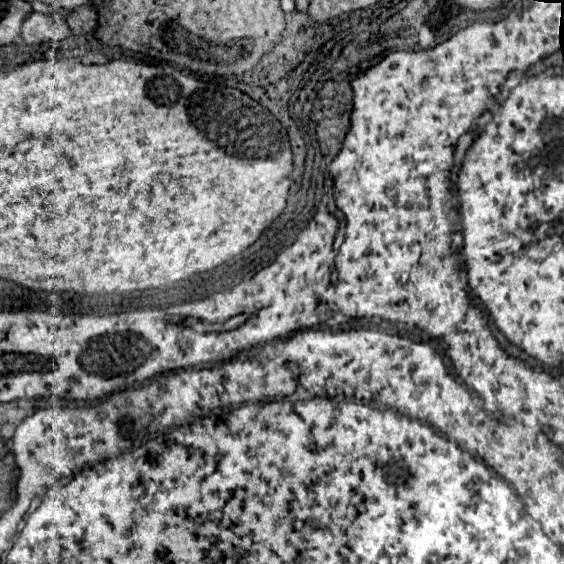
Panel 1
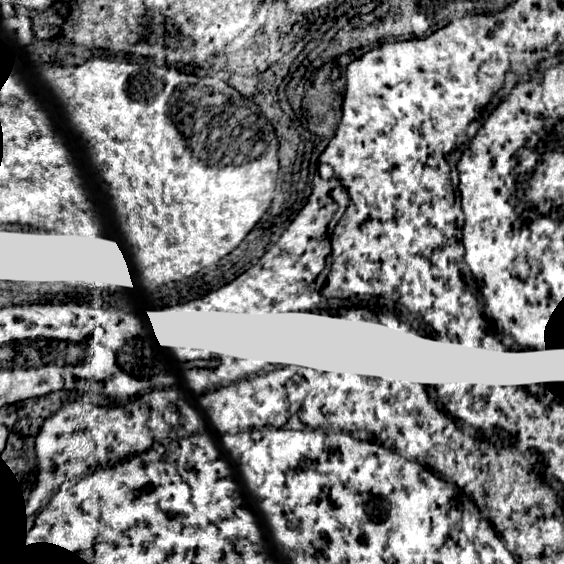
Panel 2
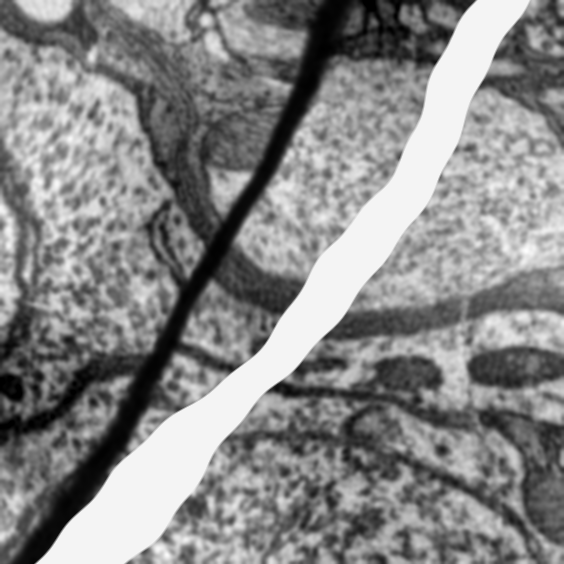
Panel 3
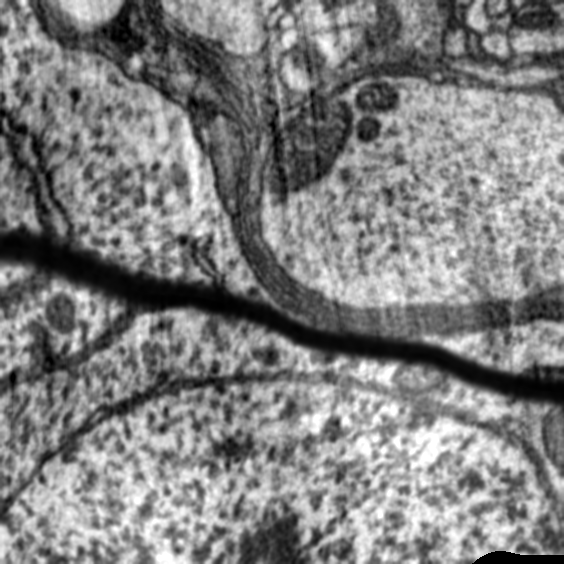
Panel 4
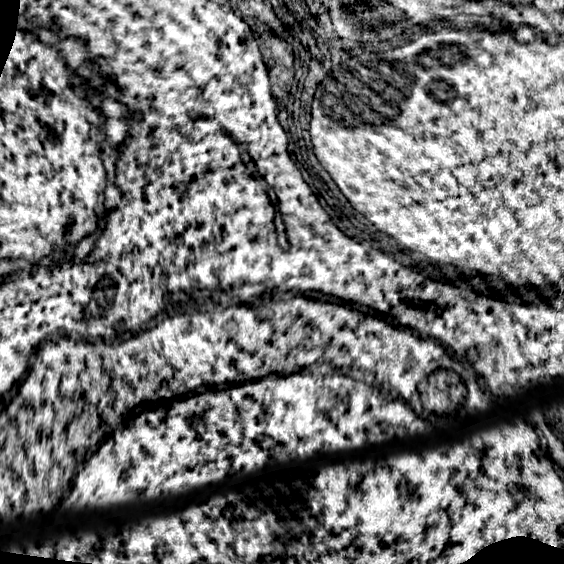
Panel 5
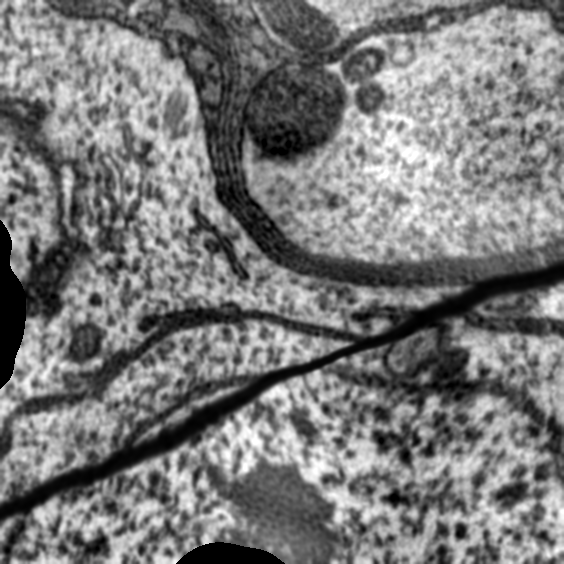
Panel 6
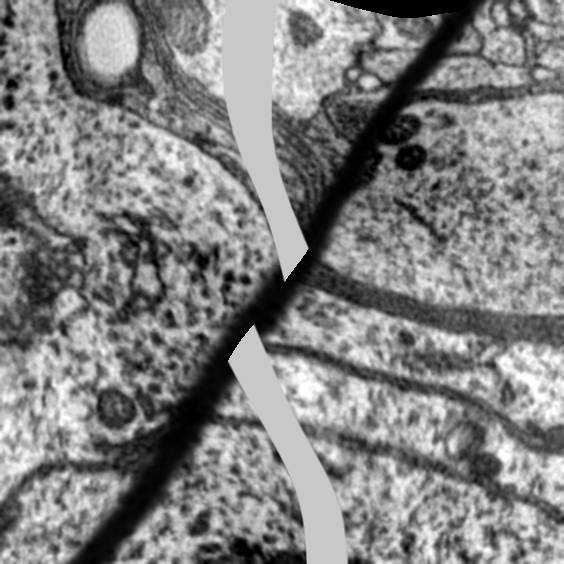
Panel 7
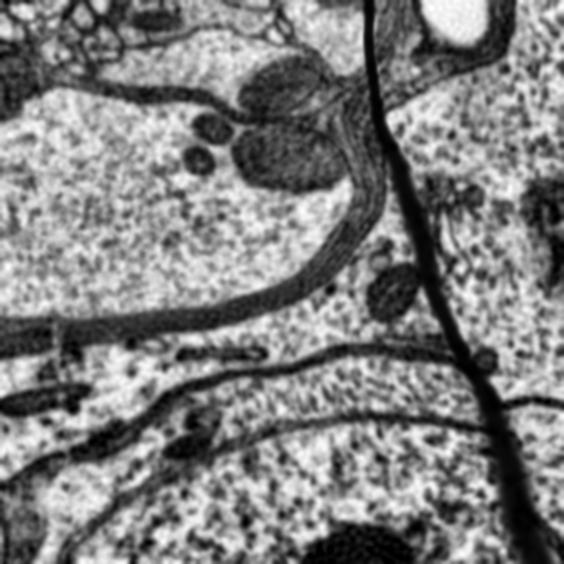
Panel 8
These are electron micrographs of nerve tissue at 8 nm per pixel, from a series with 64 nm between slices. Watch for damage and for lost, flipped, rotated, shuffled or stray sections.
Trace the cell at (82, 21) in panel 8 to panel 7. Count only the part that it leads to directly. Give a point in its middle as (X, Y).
(518, 10)

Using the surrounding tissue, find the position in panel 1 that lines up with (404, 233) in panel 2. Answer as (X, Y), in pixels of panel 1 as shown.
(410, 255)

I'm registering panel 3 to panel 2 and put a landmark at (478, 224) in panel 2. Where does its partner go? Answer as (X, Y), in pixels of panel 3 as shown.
(16, 280)

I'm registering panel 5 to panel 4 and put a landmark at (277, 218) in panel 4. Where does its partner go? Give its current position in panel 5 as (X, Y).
(340, 146)

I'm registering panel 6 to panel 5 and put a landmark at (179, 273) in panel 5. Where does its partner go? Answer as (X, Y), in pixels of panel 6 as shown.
(162, 304)

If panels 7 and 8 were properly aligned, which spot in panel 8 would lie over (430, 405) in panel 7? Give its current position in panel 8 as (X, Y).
(233, 388)

